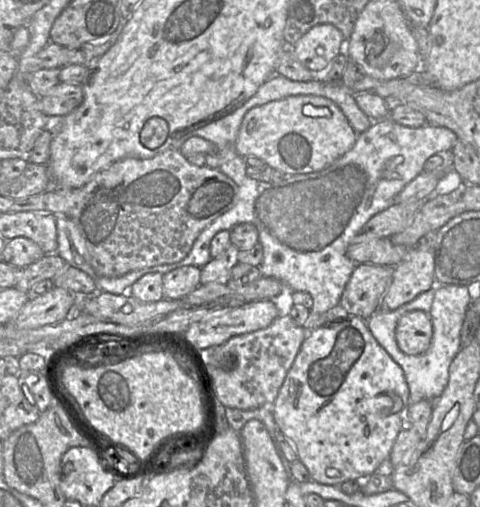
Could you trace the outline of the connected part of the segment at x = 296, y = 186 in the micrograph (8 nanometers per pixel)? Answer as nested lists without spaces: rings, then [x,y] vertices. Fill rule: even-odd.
[[[278,74],[267,79],[236,111],[183,136],[173,142],[172,148],[179,150],[192,136],[204,138],[216,146],[220,157],[219,170],[237,184],[238,201],[200,233],[183,260],[134,270],[120,277],[98,276],[77,226],[66,216],[56,216],[56,254],[70,266],[88,274],[94,280],[97,292],[123,295],[145,274],[166,274],[190,265],[202,268],[212,259],[210,244],[218,232],[250,223],[258,229],[258,243],[263,246],[263,260],[259,266],[261,275],[278,279],[290,291],[309,293],[313,298],[311,318],[336,311],[345,286],[358,265],[346,255],[350,241],[374,215],[394,204],[395,196],[423,171],[429,157],[440,151],[452,150],[458,141],[457,135],[446,127],[429,124],[407,127],[389,117],[372,121],[357,106],[350,89],[338,82],[329,82],[323,77],[316,77],[309,82],[292,81]],[[293,95],[315,95],[333,101],[358,133],[356,143],[351,150],[321,171],[286,176],[279,183],[254,180],[247,176],[246,160],[235,149],[243,117],[256,106]]]

